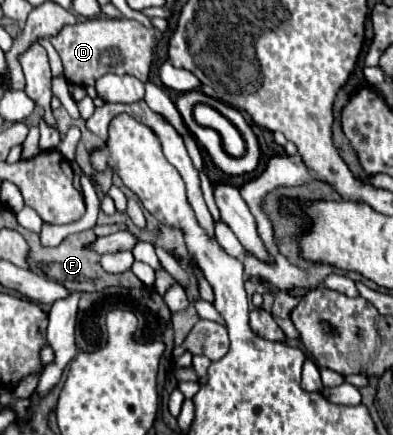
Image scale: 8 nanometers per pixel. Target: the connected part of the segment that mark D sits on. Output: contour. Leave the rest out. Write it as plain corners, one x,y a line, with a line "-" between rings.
93,18
77,22
73,26
63,26
59,34
49,38
55,50
59,52
65,68
65,78
77,86
95,84
107,72
113,74
131,74
145,82
149,76
149,66
153,60
155,30
145,28
137,20
113,20
113,18

